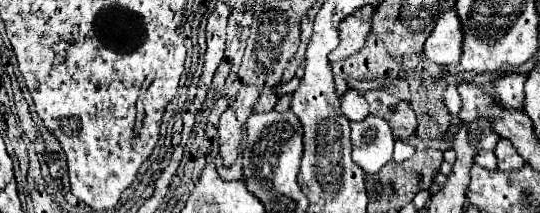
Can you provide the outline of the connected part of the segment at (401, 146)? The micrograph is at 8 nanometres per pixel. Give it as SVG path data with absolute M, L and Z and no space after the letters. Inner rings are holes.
M397 142L397 144L395 144L395 152L393 152L393 160L395 160L395 162L403 162L403 160L411 158L413 154L415 154L413 146L409 146L407 142Z

